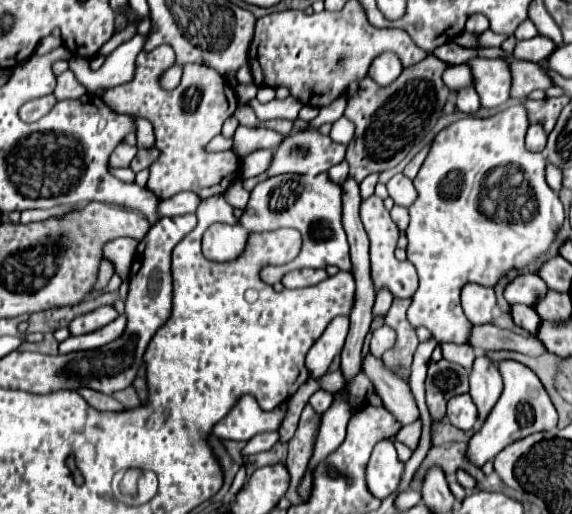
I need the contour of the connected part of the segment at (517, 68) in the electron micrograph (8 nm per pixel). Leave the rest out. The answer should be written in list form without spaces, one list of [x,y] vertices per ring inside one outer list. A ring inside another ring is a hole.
[[[514,61],[510,63],[512,69],[512,99],[524,101],[534,89],[550,89],[552,79],[550,75],[532,61]]]

